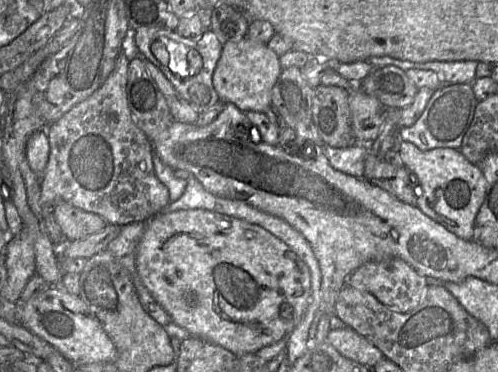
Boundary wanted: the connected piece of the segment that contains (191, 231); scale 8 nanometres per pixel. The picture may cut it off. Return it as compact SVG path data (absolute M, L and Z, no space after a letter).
M206 209L160 212L150 218L137 246L136 266L143 284L170 315L174 323L187 330L192 336L219 345L237 356L256 353L260 349L280 341L285 336L289 336L300 322L311 295L310 270L286 243L257 224Z

